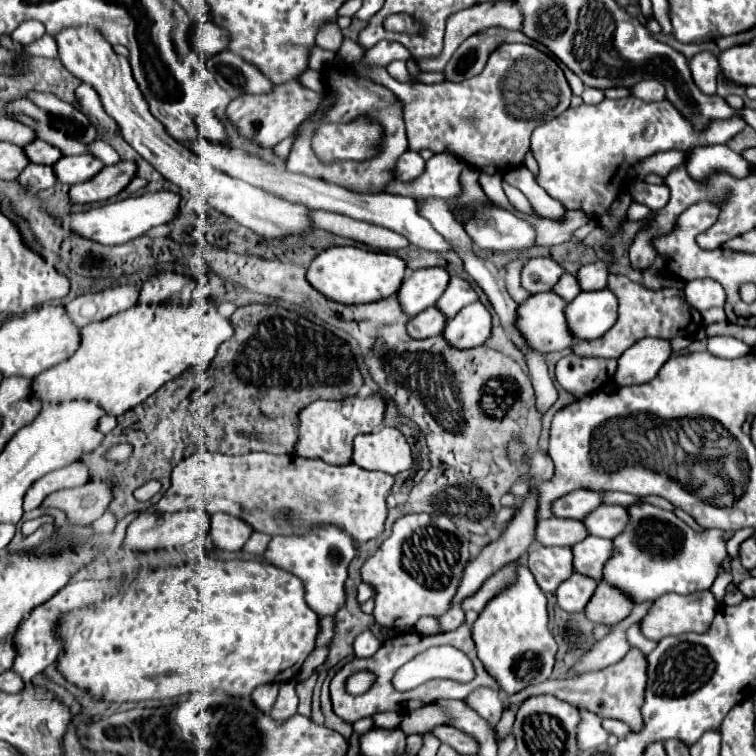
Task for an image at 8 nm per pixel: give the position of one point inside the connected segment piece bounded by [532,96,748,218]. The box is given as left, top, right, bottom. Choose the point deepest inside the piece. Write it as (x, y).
(583, 154)

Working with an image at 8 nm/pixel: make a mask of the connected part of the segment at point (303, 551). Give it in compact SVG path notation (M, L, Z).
M318 526L308 536L274 536L262 554L262 560L276 564L300 576L306 592L308 606L320 616L334 616L346 604L346 578L348 578L348 564L356 554L356 544L344 532L334 526Z

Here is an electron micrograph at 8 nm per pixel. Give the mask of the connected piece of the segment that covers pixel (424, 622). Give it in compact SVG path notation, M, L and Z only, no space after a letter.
M420 618L420 622L416 622L414 630L418 634L440 634L442 632L436 618Z

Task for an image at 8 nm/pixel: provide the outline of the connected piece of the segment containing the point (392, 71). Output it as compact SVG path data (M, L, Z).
M392 62L392 66L388 66L388 74L398 82L408 82L408 84L414 82L408 68L406 68L406 62Z

